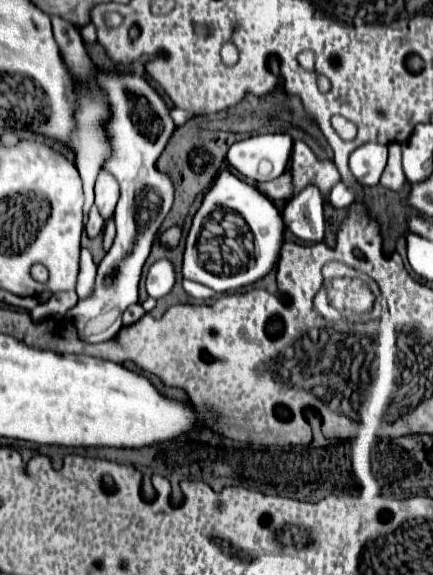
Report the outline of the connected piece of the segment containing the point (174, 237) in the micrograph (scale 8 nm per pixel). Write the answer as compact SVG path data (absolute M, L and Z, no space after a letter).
M177 225L177 227L169 227L167 231L161 233L159 241L161 241L161 245L165 245L165 247L169 247L169 249L175 249L175 247L179 245L179 241L181 241L181 233L183 233L181 225Z

